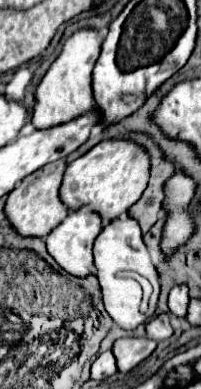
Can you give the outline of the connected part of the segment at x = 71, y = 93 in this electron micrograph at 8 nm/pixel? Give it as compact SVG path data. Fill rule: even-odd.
M77 30L73 36L65 42L63 52L59 58L51 64L43 80L39 82L35 90L35 108L31 116L31 124L35 130L49 130L59 124L67 124L83 114L87 114L93 108L91 100L91 72L99 58L99 40L97 30Z

